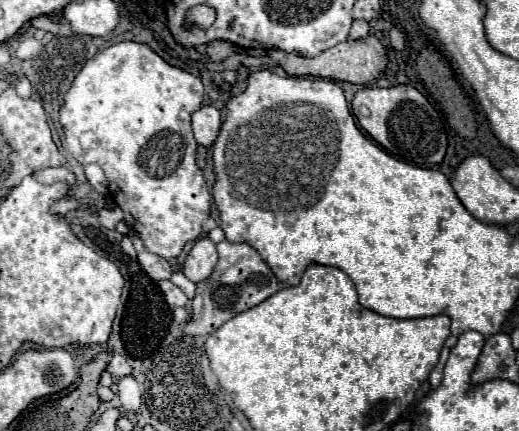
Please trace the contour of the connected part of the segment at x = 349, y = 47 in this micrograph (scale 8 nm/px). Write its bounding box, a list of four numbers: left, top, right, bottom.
[268,36,388,86]

